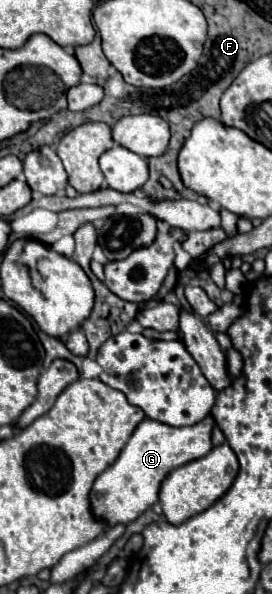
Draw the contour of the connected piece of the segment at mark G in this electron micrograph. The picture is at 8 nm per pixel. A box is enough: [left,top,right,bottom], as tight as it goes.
[92,415,214,525]

